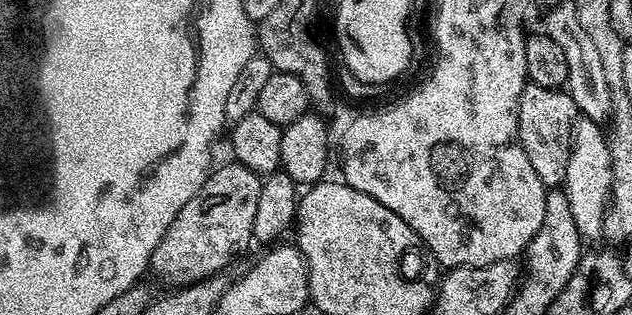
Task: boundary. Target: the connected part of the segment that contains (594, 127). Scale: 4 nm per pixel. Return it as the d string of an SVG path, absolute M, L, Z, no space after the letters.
M579 117L573 123L573 133L569 140L569 160L565 170L563 190L571 209L571 217L575 217L575 225L582 240L602 238L610 189L611 155L606 132L595 121Z

